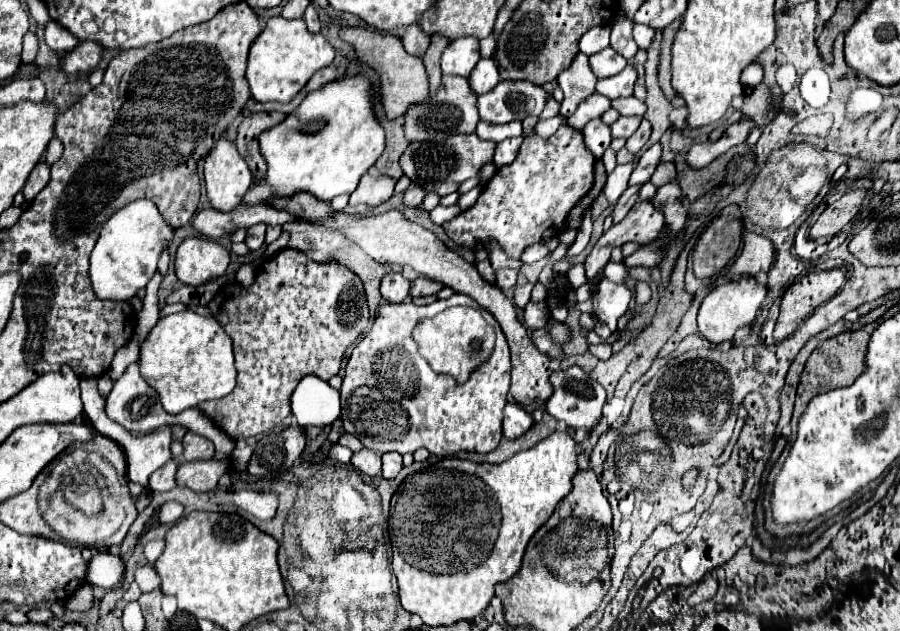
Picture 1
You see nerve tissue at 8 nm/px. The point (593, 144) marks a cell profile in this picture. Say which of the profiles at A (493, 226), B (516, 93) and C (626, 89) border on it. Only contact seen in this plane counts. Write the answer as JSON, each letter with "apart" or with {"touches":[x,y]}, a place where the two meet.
{"A":{"touches":[586,145]},"B":"apart","C":"apart"}

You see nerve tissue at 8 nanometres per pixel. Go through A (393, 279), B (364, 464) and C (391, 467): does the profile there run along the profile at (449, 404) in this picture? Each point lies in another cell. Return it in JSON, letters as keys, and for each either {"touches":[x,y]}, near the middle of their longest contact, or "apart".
{"A":{"touches":[393,302]},"B":{"touches":[373,450]},"C":{"touches":[394,451]}}

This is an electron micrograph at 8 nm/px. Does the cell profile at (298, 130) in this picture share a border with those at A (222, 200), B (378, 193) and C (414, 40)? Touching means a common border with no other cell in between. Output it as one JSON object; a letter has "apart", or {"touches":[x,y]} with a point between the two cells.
{"A":{"touches":[246,192]},"B":{"touches":[358,184]},"C":"apart"}

